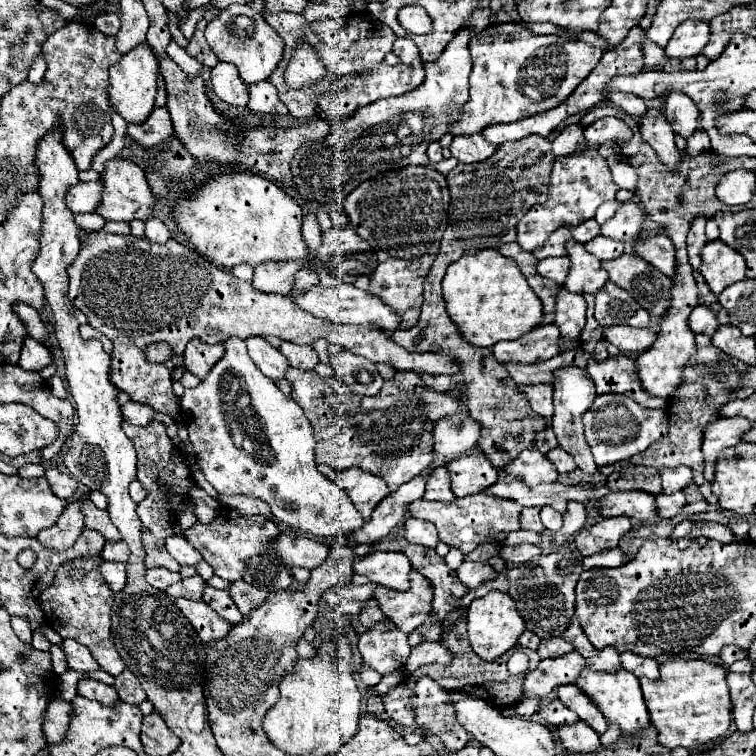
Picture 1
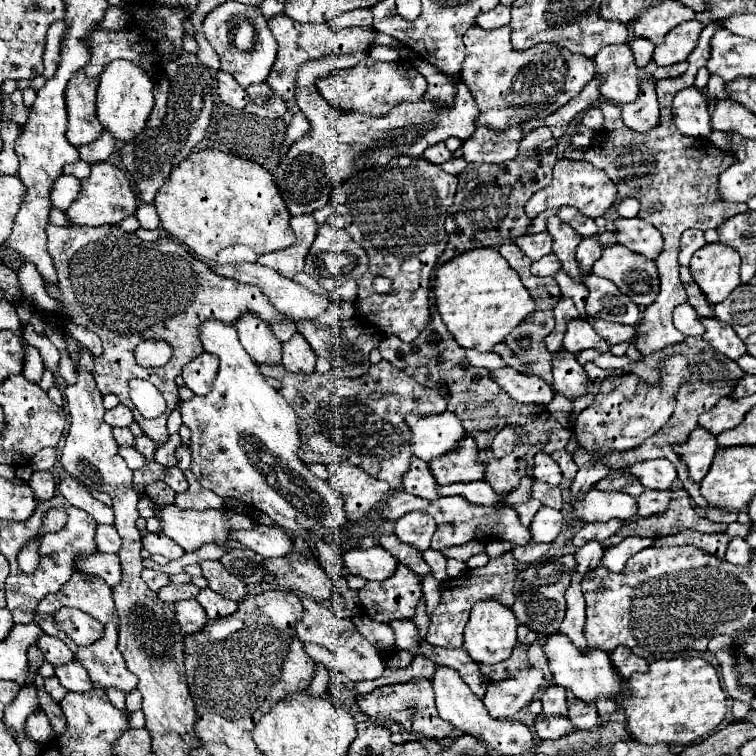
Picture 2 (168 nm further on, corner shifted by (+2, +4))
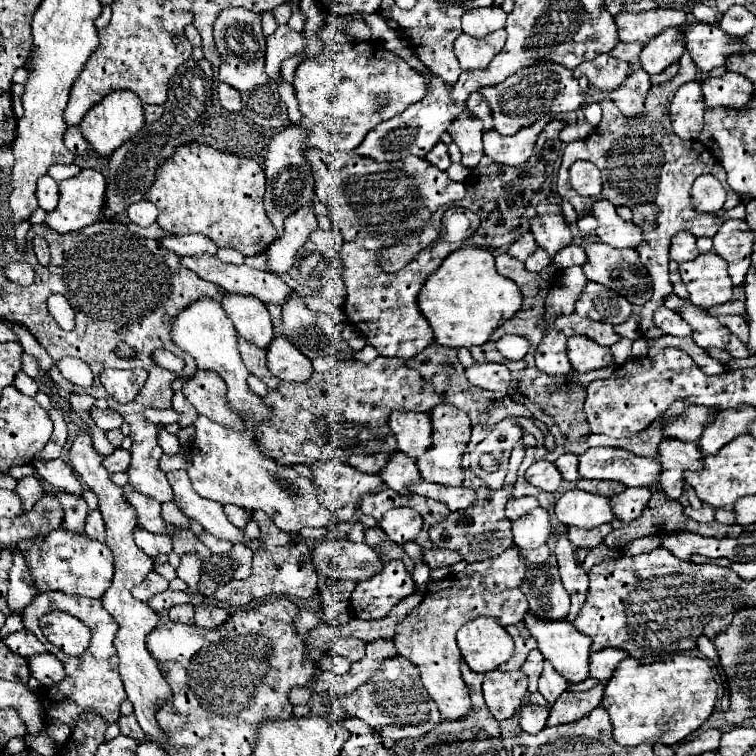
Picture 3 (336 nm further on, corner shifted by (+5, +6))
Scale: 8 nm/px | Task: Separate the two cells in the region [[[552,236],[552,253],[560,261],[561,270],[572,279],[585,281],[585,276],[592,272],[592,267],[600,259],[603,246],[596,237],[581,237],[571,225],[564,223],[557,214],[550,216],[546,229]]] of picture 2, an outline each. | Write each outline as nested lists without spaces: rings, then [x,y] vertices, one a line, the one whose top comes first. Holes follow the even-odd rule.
[[[557,214],[547,220],[545,231],[552,236],[552,253],[560,261],[561,270],[572,279],[584,282],[585,276],[581,274],[576,262],[576,249],[583,237],[576,233],[571,225],[560,220]]]
[[[596,237],[583,238],[576,249],[576,262],[583,276],[591,274],[594,262],[601,257],[603,246],[596,239]]]

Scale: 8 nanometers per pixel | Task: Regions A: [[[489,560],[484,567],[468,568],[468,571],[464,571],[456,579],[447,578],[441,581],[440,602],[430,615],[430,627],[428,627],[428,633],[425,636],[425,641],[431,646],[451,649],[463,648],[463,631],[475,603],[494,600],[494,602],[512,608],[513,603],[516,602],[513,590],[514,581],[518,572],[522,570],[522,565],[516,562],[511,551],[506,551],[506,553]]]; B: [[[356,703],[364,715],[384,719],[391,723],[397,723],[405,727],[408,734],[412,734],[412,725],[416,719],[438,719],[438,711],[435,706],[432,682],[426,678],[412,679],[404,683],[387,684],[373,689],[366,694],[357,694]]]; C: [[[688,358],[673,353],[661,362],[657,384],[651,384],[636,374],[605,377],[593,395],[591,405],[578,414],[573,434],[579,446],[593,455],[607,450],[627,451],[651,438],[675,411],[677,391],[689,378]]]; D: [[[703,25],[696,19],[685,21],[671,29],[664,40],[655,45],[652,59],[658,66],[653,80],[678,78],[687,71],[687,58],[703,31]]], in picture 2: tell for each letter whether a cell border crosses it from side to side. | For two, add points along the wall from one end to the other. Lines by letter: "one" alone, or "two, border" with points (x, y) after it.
A: one
B: one
C: one
D: two, border (686, 61), (682, 60), (658, 67)

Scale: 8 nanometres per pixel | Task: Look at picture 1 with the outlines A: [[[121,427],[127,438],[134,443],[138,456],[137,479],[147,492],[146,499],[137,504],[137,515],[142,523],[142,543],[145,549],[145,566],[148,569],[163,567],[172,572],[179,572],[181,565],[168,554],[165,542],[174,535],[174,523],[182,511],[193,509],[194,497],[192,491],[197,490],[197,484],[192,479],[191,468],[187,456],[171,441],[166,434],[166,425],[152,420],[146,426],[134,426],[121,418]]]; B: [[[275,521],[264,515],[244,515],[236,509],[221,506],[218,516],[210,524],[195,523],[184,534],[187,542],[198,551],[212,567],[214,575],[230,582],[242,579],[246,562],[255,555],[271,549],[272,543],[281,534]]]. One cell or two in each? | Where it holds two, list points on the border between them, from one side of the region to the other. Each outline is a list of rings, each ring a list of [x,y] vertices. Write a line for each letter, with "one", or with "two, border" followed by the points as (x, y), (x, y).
A: one
B: one

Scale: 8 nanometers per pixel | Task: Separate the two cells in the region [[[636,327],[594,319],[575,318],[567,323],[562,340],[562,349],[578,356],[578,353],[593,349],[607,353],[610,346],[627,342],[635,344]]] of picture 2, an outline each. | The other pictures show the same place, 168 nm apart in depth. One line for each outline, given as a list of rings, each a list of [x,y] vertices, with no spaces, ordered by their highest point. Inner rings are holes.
[[[586,317],[585,320],[608,345],[612,346],[623,342],[635,344],[635,326],[608,322],[603,319],[594,319],[593,317]]]
[[[575,318],[567,323],[567,331],[562,340],[562,349],[578,356],[578,353],[593,349],[598,353],[607,353],[611,345],[604,342],[585,318]]]

